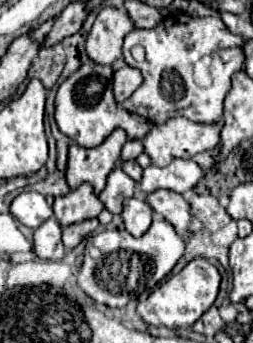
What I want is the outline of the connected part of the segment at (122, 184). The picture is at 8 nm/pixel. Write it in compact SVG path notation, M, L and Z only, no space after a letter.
M120 167L108 175L106 189L98 195L110 213L122 213L122 201L136 193L136 181L130 179Z

